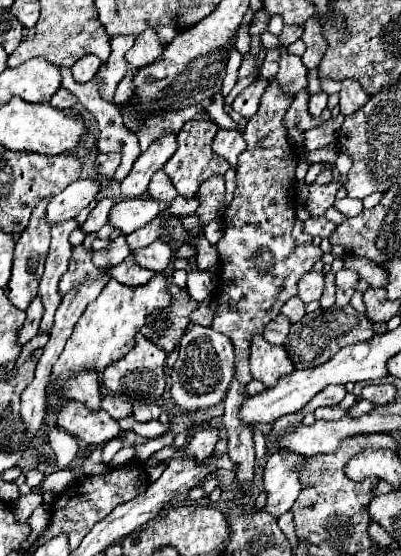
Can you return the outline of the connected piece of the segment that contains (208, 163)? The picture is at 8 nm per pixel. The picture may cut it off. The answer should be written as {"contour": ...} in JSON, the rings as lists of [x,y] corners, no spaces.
{"contour":[[[196,118],[192,122],[186,122],[186,126],[178,132],[178,150],[164,166],[164,172],[168,174],[168,178],[172,180],[172,184],[176,186],[180,196],[194,198],[198,194],[198,186],[202,186],[202,182],[206,182],[212,176],[226,174],[228,162],[212,152],[212,140],[214,140],[216,132],[218,132],[218,126],[214,126],[214,122],[208,122],[204,118]]]}

